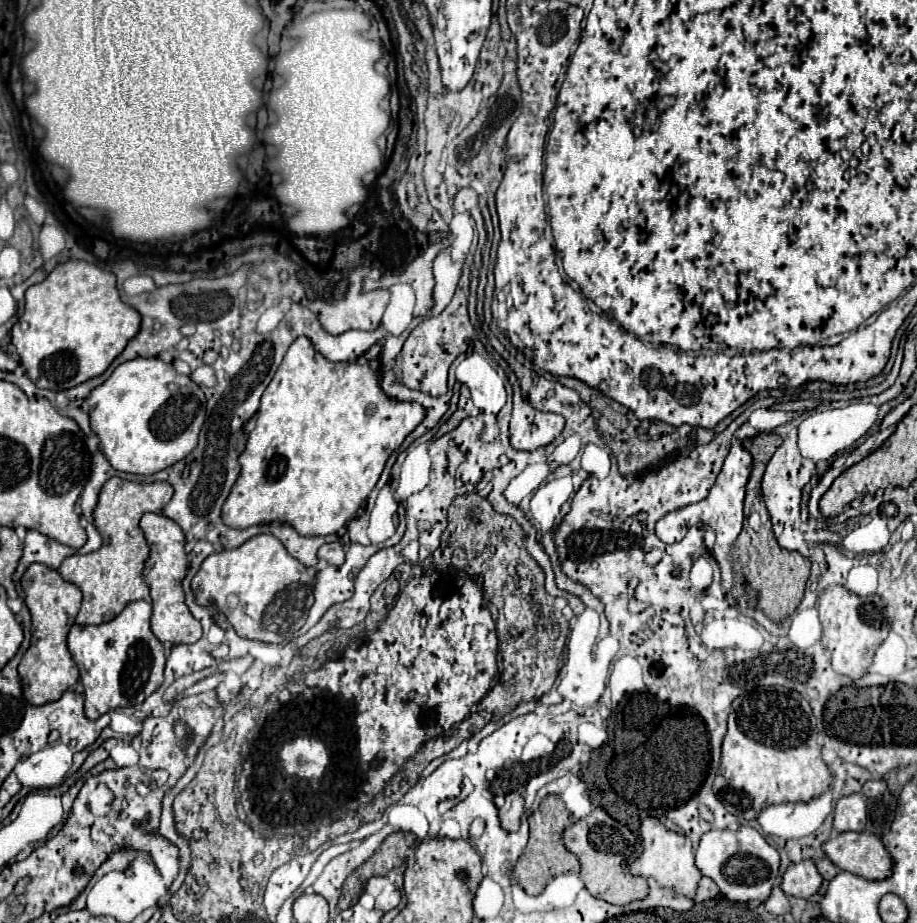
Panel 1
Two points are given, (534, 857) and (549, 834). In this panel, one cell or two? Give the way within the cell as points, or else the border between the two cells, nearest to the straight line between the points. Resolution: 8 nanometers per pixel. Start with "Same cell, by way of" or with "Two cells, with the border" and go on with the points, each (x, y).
Same cell, by way of (540, 846)

